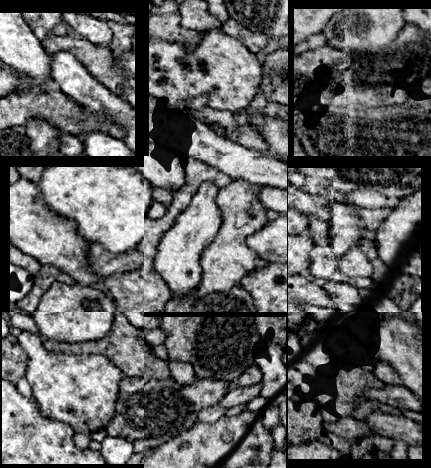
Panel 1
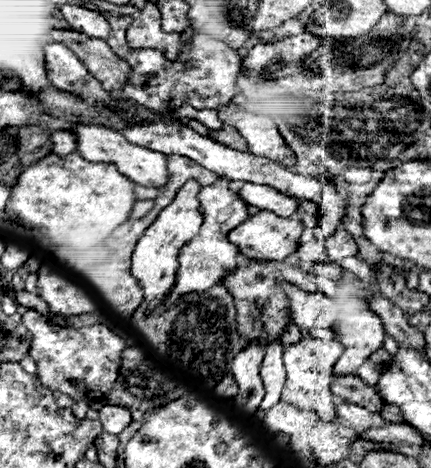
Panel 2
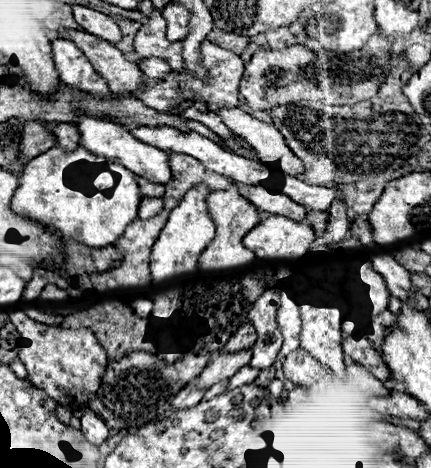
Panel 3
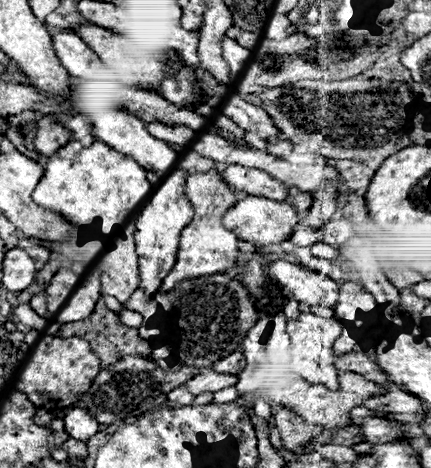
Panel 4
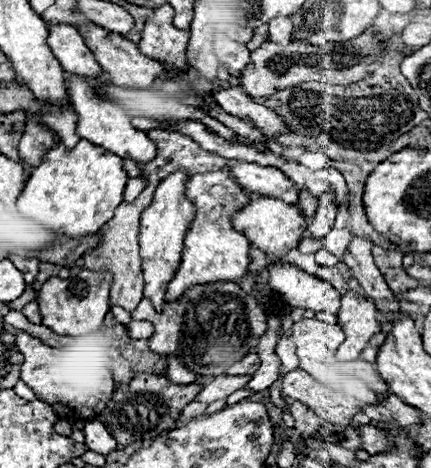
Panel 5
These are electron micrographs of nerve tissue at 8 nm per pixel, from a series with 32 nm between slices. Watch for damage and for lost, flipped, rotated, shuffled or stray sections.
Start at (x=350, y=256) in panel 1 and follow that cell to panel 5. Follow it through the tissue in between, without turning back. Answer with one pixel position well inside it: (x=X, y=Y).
(x=338, y=241)

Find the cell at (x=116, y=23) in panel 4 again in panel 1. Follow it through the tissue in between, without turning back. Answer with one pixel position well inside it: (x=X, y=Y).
(x=88, y=28)

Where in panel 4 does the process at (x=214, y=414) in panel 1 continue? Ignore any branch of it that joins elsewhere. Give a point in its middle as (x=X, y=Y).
(x=180, y=397)

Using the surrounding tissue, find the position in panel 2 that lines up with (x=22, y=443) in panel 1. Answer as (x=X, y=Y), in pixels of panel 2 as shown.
(x=20, y=415)

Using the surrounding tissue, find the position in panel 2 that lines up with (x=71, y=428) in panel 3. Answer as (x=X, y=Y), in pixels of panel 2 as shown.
(x=87, y=421)

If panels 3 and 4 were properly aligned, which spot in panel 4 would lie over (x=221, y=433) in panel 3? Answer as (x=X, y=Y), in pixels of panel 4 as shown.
(x=212, y=436)

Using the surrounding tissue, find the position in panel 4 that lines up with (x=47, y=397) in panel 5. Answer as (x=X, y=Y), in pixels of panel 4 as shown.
(x=28, y=387)

